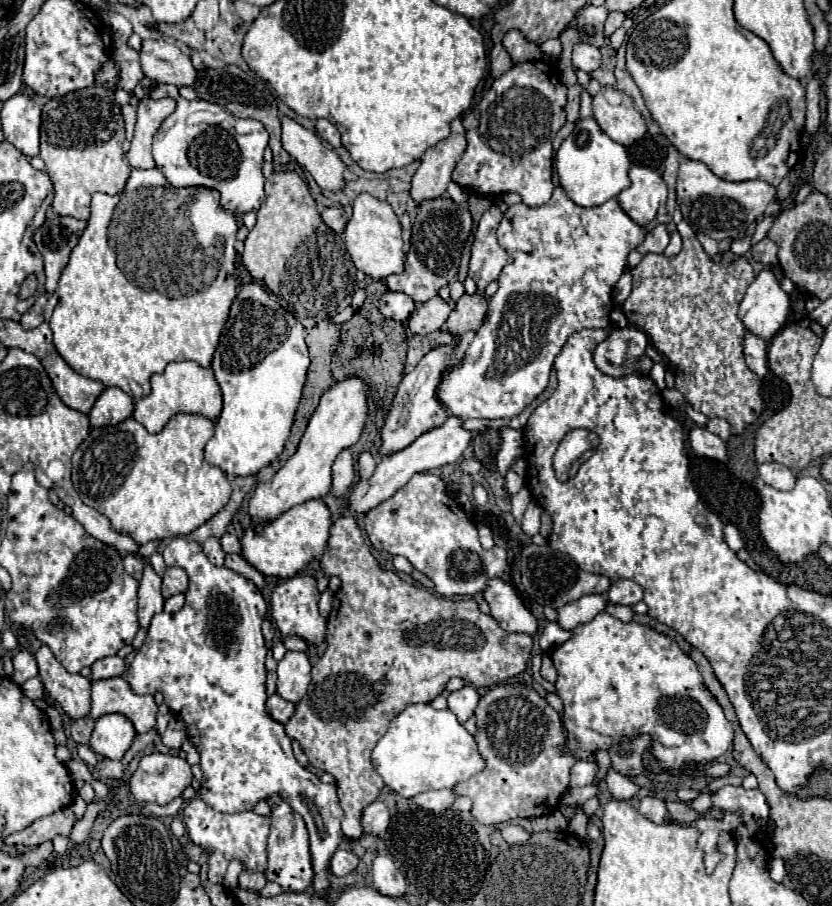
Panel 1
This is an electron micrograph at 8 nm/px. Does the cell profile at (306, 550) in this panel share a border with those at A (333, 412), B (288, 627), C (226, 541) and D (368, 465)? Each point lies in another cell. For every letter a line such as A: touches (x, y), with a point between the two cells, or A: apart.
A: touches (285, 511)
B: touches (292, 576)
C: touches (240, 545)
D: apart

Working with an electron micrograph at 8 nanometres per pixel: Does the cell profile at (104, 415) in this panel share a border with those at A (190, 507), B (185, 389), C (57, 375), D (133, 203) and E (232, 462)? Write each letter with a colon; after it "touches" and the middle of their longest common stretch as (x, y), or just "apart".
A: touches (112, 424)
B: touches (133, 408)
C: touches (95, 400)
D: touches (119, 388)
E: apart

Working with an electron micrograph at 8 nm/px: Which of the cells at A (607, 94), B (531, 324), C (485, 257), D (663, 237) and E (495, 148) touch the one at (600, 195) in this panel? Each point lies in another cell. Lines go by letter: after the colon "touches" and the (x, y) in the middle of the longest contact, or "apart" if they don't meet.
A: touches (607, 134)
B: touches (579, 204)
C: apart
D: apart
E: touches (553, 165)

